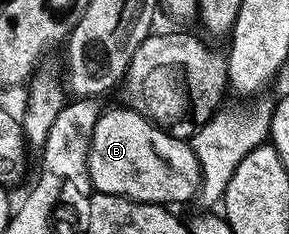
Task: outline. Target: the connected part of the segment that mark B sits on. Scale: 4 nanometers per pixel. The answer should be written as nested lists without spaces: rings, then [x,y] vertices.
[[[118,108],[104,110],[94,127],[88,153],[92,190],[102,195],[121,195],[140,203],[174,205],[173,203],[185,203],[188,199],[196,200],[201,190],[201,165],[190,142],[167,134],[133,109]]]

